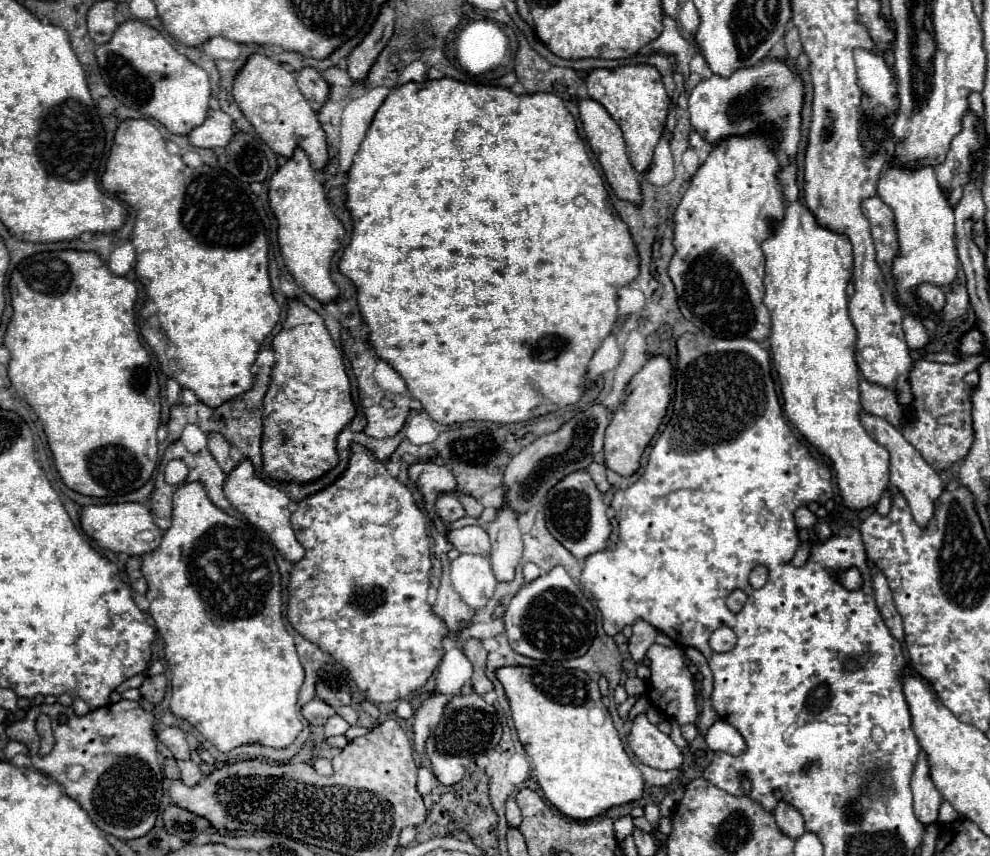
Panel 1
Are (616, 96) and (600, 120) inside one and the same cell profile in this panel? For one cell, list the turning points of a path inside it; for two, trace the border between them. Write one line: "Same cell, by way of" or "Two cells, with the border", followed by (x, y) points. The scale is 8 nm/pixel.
Two cells, with the border (590, 99), (595, 100), (598, 104), (602, 104), (606, 112), (612, 117), (612, 120), (620, 127), (628, 158), (639, 175)

